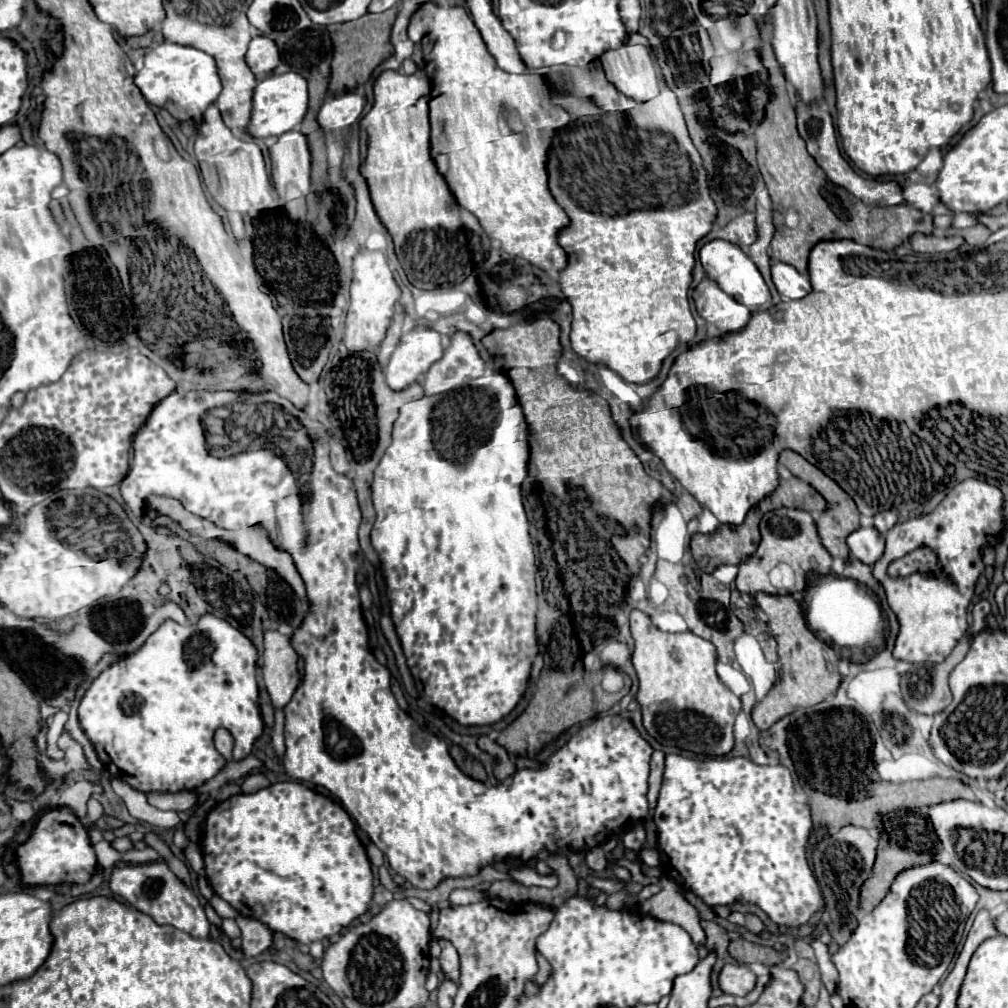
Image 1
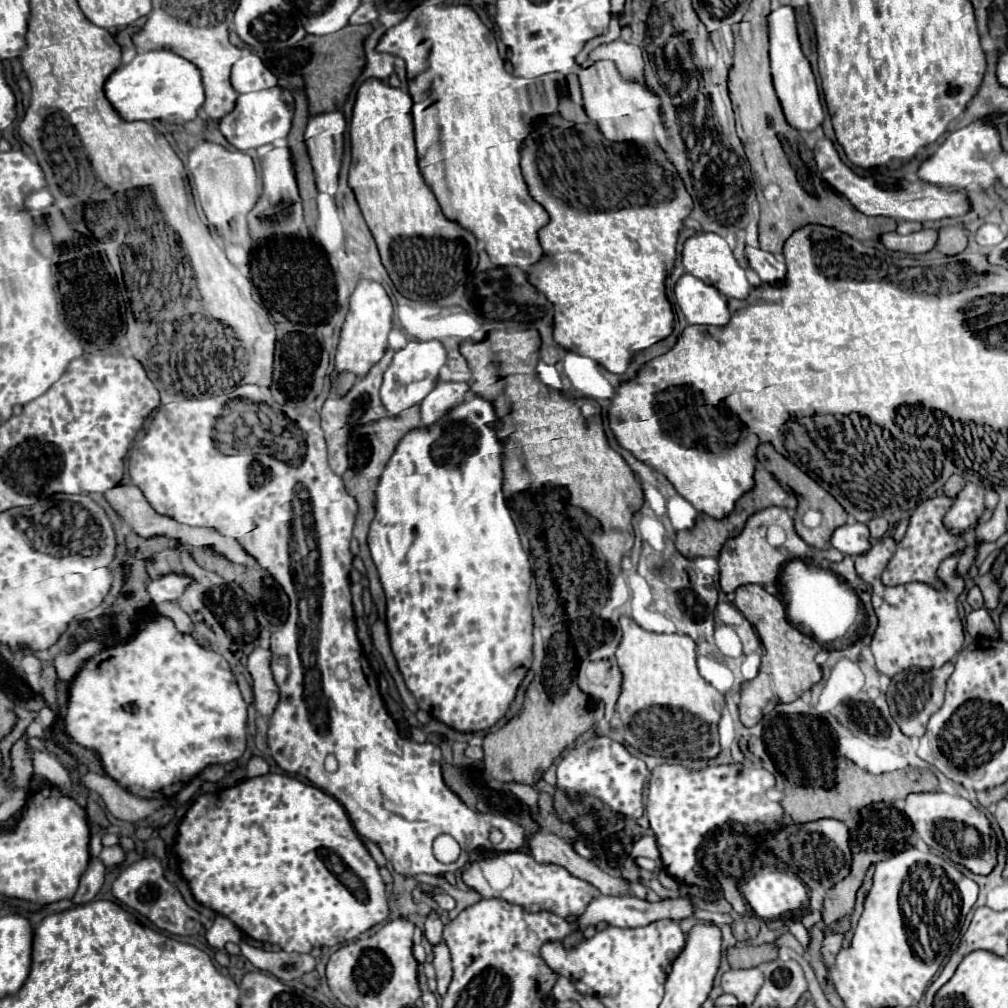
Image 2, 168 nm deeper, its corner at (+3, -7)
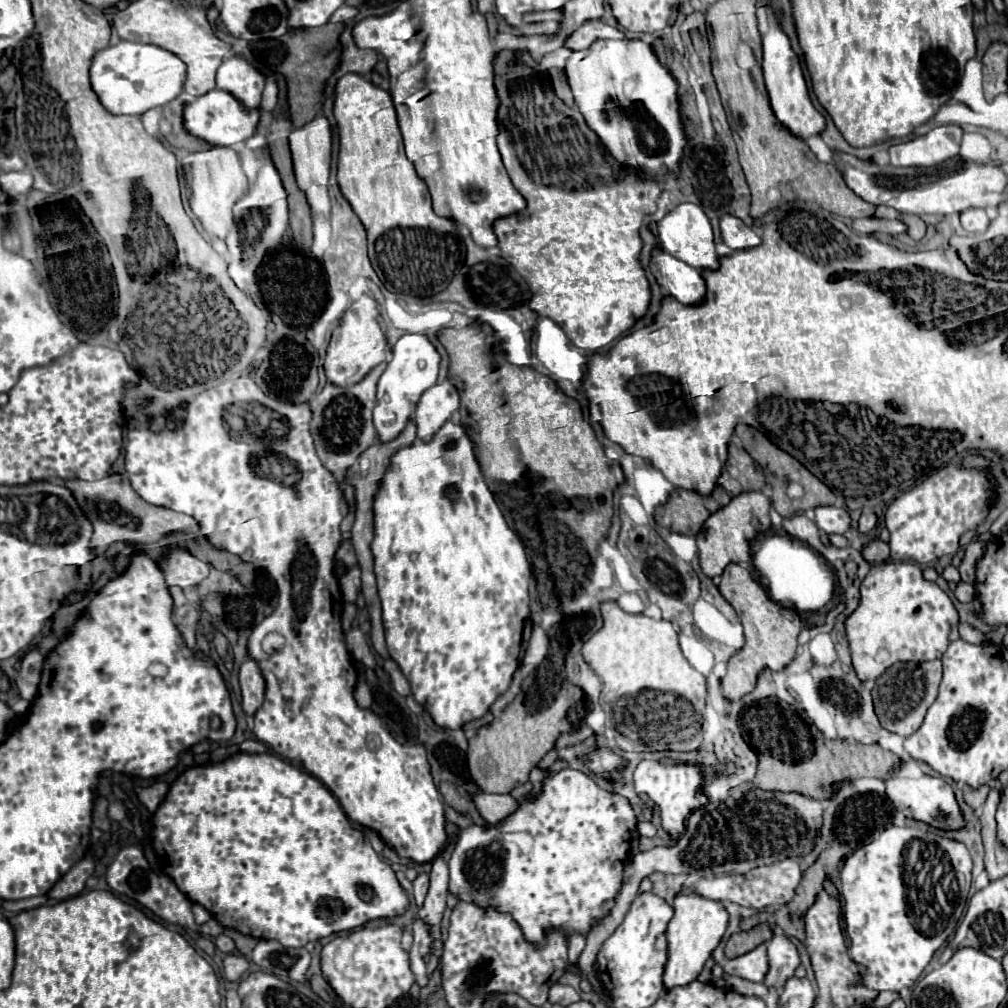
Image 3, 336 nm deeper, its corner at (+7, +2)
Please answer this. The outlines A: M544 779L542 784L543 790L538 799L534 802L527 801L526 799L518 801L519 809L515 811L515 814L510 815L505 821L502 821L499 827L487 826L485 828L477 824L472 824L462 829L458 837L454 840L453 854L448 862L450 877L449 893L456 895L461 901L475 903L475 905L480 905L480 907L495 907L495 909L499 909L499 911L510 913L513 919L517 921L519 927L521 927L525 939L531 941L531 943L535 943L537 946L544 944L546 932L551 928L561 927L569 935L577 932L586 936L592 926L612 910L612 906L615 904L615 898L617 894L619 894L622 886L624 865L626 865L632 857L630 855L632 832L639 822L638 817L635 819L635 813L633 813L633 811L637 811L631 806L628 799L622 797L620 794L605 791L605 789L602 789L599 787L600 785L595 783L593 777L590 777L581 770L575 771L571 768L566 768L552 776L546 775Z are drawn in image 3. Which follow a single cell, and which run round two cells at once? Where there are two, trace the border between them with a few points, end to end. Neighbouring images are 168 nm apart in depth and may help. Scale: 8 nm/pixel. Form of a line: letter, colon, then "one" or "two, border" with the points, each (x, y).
A: one

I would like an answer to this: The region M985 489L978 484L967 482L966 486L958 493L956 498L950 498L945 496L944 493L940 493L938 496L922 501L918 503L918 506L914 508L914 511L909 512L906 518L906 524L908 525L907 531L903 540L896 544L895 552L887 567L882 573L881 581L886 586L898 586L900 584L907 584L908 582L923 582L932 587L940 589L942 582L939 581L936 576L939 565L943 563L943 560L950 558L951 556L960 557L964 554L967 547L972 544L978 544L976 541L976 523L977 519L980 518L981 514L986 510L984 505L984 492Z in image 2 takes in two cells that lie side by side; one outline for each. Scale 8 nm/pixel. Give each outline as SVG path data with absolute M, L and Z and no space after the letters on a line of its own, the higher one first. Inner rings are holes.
M967 482L956 496L951 509L944 516L944 523L949 531L958 533L976 529L977 519L986 510L983 502L984 491L982 486Z
M940 493L938 496L918 503L914 511L909 512L908 516L911 518L909 520L908 517L906 518L908 527L905 536L899 544L896 544L893 557L882 573L881 581L883 584L898 586L908 582L923 582L937 589L942 587L942 582L939 581L936 573L943 560L951 556L960 557L967 547L978 544L974 529L954 533L945 526L944 516L951 509L955 500L956 498L950 498L944 493Z

